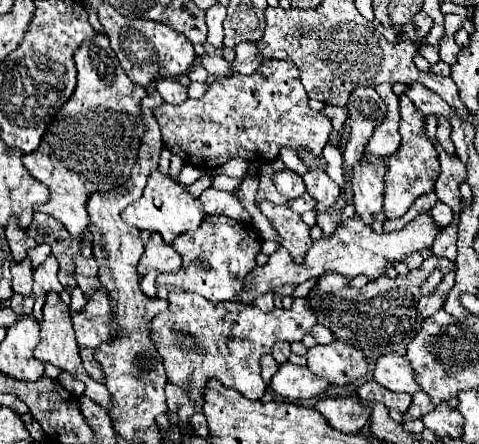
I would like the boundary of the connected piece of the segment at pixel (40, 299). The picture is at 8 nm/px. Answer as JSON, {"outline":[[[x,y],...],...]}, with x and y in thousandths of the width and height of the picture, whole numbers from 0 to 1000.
{"outline":[[[102,572],[98,586],[77,599],[69,608],[69,667],[73,667],[73,689],[69,689],[69,712],[77,725],[86,725],[86,698],[90,698],[90,685],[94,685],[94,667],[98,658],[127,658],[132,644],[119,626],[119,613],[123,613],[123,599],[119,599],[119,581],[115,572]]]}

